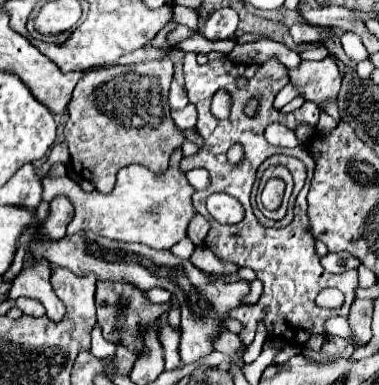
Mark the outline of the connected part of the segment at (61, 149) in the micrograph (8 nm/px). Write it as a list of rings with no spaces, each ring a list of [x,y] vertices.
[[[65,142],[54,146],[48,159],[43,163],[41,167],[36,168],[36,174],[38,177],[43,179],[46,176],[44,174],[48,173],[51,166],[58,163],[64,164],[65,166],[70,165],[70,154],[68,151],[68,146]]]

